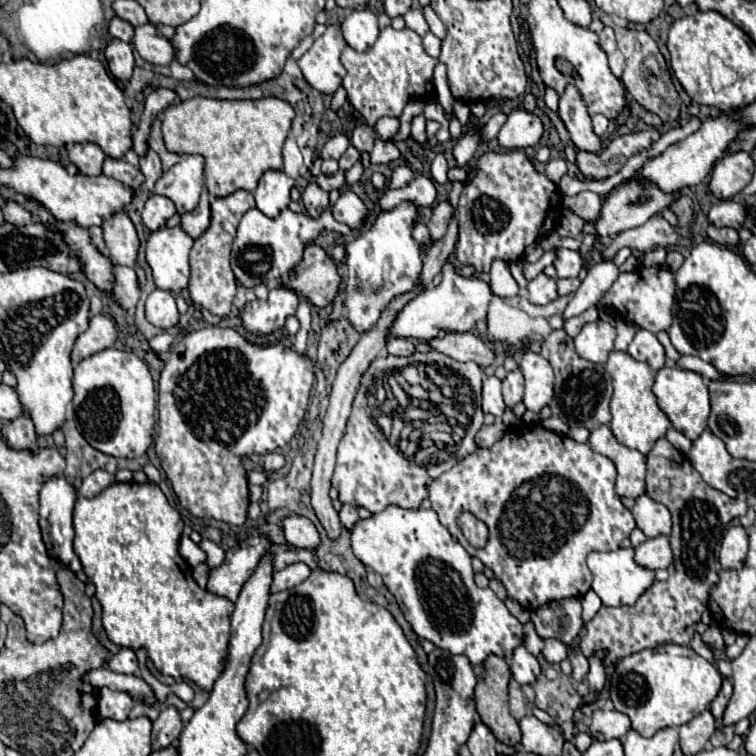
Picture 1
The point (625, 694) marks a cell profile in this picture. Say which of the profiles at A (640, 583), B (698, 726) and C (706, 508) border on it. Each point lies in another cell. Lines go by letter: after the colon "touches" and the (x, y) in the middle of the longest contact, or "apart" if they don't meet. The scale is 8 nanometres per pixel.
A: apart
B: touches (693, 716)
C: touches (652, 648)

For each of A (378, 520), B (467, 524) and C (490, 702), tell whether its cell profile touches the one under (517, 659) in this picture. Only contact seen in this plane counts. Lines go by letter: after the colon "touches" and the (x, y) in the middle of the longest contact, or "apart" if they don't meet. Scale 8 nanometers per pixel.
A: touches (512, 650)
B: apart
C: touches (509, 668)

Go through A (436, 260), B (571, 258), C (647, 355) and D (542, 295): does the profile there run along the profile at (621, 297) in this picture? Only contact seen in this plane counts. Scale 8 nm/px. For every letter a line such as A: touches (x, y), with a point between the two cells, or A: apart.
A: apart
B: apart
C: touches (646, 330)
D: apart

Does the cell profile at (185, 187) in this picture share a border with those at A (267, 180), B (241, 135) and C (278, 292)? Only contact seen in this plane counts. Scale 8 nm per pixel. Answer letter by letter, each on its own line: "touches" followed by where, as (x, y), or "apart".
A: apart
B: touches (203, 164)
C: apart

